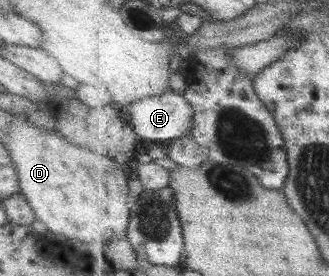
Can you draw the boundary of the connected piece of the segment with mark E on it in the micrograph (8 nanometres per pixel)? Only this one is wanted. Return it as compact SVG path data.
M166 92L129 104L123 113L140 139L153 143L183 137L193 129L193 108L186 97Z

